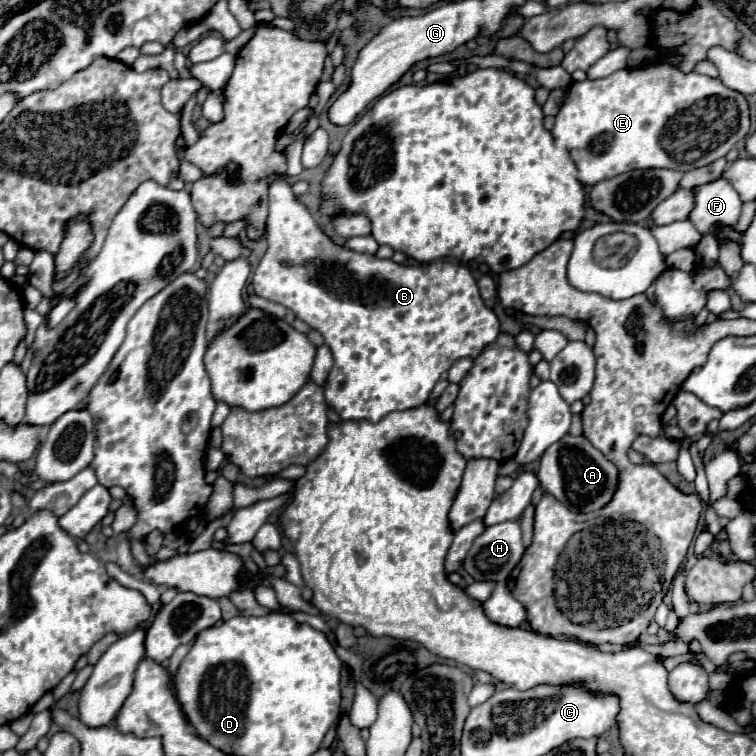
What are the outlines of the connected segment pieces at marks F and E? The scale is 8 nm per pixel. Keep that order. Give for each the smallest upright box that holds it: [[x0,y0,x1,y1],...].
[[689,178,743,234],[551,64,751,184]]

